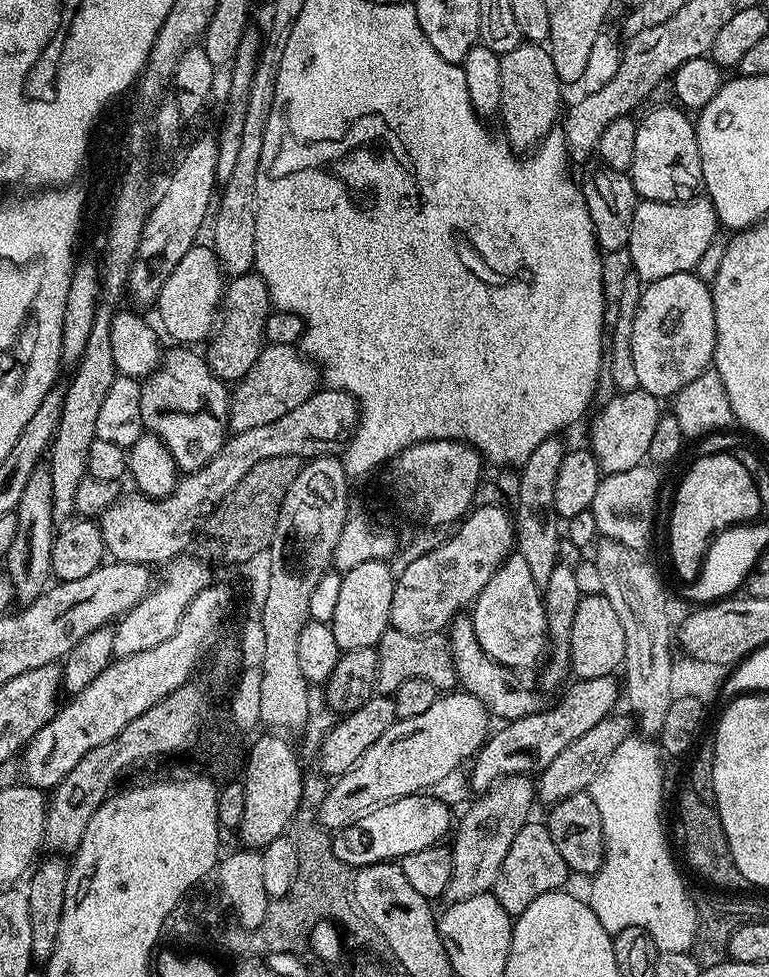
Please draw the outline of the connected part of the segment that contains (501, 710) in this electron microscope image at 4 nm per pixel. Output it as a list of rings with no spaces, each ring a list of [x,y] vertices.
[[[464,626],[461,632],[451,633],[450,643],[459,687],[484,703],[484,707],[495,719],[497,716],[500,722],[511,722],[518,718],[526,718],[545,707],[546,702],[539,696],[541,693],[535,687],[532,689],[519,684],[516,681],[517,673],[513,669],[494,662],[494,658],[490,658],[486,650],[482,650],[470,626]]]

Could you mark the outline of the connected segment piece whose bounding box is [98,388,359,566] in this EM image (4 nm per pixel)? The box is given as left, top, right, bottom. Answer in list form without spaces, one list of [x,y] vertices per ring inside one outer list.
[[[322,388],[274,424],[233,433],[214,459],[200,470],[183,475],[166,499],[153,500],[139,494],[125,495],[101,513],[98,525],[107,555],[117,563],[145,566],[157,566],[177,559],[191,544],[198,524],[201,525],[214,513],[217,504],[228,496],[254,466],[274,457],[313,459],[327,449],[326,444],[336,441],[340,435],[351,435],[358,423],[359,404],[348,392]]]

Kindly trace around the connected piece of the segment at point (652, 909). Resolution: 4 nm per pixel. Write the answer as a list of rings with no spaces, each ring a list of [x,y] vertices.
[[[640,734],[627,736],[622,742],[622,746],[618,746],[618,750],[614,750],[614,754],[610,754],[610,758],[604,763],[604,768],[596,776],[596,781],[592,783],[590,795],[594,798],[594,806],[598,806],[598,814],[602,814],[604,861],[600,871],[591,877],[592,897],[590,897],[590,903],[594,914],[598,918],[598,922],[602,922],[602,926],[610,933],[615,934],[626,930],[630,926],[638,926],[642,930],[646,930],[646,934],[650,934],[650,938],[656,940],[656,947],[659,951],[678,950],[679,952],[691,952],[692,943],[696,937],[696,901],[693,893],[691,891],[688,893],[688,888],[684,885],[684,880],[680,877],[679,870],[676,869],[676,860],[672,857],[671,850],[668,849],[668,836],[664,833],[664,768],[660,765],[660,756],[662,757],[661,749],[651,739],[645,738]]]

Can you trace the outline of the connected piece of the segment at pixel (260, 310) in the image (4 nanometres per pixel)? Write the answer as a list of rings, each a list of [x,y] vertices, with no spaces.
[[[255,272],[233,277],[225,287],[221,301],[220,319],[213,338],[207,345],[205,360],[214,375],[227,384],[234,384],[247,376],[264,347],[265,322],[272,313],[268,284]]]

